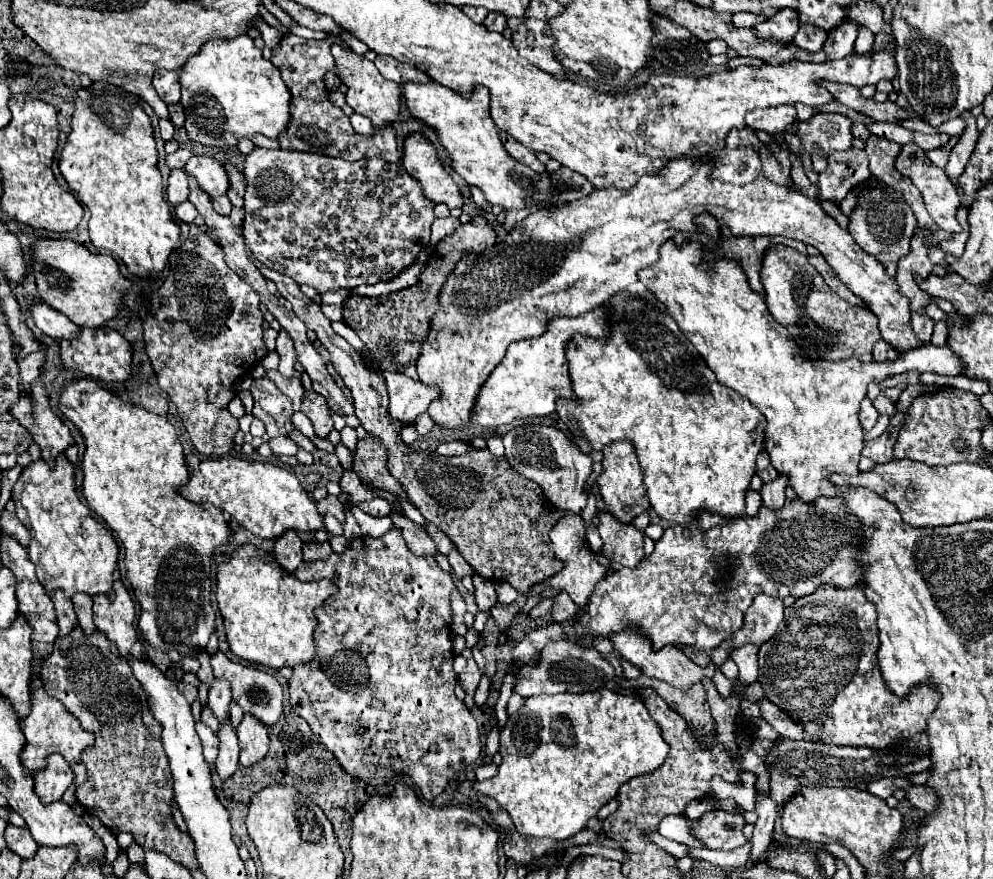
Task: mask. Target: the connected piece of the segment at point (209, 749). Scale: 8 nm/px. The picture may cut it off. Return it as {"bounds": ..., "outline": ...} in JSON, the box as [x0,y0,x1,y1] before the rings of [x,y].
{"bounds":[196,723,218,765],"outline":[[[196,723],[196,731],[198,731],[200,739],[202,739],[202,749],[204,749],[206,763],[208,765],[214,765],[214,761],[218,757],[218,737],[204,723]]]}

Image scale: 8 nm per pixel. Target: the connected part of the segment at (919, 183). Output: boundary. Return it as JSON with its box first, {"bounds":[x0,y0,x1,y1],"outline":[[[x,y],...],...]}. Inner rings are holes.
{"bounds":[896,143,962,233],"outline":[[[912,143],[912,145],[904,145],[902,151],[900,151],[900,155],[898,155],[898,159],[896,159],[896,169],[898,169],[902,175],[908,175],[908,177],[914,181],[914,185],[920,189],[920,193],[922,193],[922,197],[924,197],[924,203],[926,203],[926,209],[928,209],[930,217],[934,219],[934,223],[936,223],[938,227],[942,227],[942,229],[948,231],[948,233],[960,233],[960,231],[962,231],[962,225],[960,225],[958,219],[956,219],[956,213],[958,213],[958,209],[962,207],[960,195],[958,195],[956,187],[954,187],[954,183],[946,177],[944,169],[936,167],[936,165],[926,157],[926,151],[924,151],[924,149],[920,149],[920,147],[914,145],[914,143]]]}

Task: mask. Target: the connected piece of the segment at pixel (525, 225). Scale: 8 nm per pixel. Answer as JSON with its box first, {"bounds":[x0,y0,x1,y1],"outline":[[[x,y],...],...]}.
{"bounds":[416,113,922,429],"outline":[[[816,113],[812,115],[808,121],[802,121],[796,125],[796,131],[794,133],[784,133],[784,141],[778,143],[776,139],[772,139],[770,145],[764,145],[760,139],[756,139],[754,131],[752,129],[742,129],[742,131],[732,131],[728,137],[726,137],[726,147],[722,151],[716,153],[716,157],[702,157],[702,159],[676,159],[676,161],[670,161],[664,169],[660,169],[658,173],[650,173],[650,175],[644,175],[640,177],[640,181],[630,187],[630,189],[616,189],[616,187],[608,187],[608,189],[596,189],[592,191],[590,195],[574,201],[574,203],[568,203],[568,205],[562,205],[562,207],[556,207],[556,209],[538,209],[534,213],[530,213],[524,221],[516,223],[516,227],[506,235],[506,239],[502,243],[496,243],[490,253],[484,253],[484,257],[480,255],[470,255],[466,259],[462,259],[454,273],[448,277],[448,281],[444,283],[442,291],[440,291],[440,309],[436,311],[434,319],[432,319],[432,329],[430,329],[430,337],[424,341],[422,345],[422,353],[416,361],[416,371],[420,375],[420,381],[426,383],[426,385],[436,385],[440,389],[440,397],[428,407],[428,415],[432,417],[432,421],[436,425],[442,425],[446,429],[456,429],[460,425],[470,425],[470,417],[472,417],[472,409],[474,409],[474,403],[476,403],[476,397],[480,393],[480,387],[486,383],[486,379],[490,377],[490,373],[496,369],[496,365],[502,361],[502,357],[506,355],[506,347],[514,341],[520,341],[520,339],[532,339],[532,337],[538,337],[538,333],[544,333],[544,325],[550,321],[550,319],[556,319],[556,317],[578,317],[582,313],[588,313],[590,309],[596,309],[600,305],[604,305],[606,301],[610,301],[616,293],[620,291],[626,291],[630,285],[634,285],[638,281],[638,271],[640,269],[646,269],[654,263],[658,263],[660,259],[660,245],[664,245],[666,241],[674,239],[674,241],[688,241],[692,237],[700,239],[702,245],[706,247],[712,247],[712,237],[704,235],[698,225],[696,225],[696,217],[702,215],[702,213],[710,213],[716,221],[724,221],[724,225],[730,227],[730,233],[732,235],[746,235],[746,237],[756,237],[756,235],[768,235],[768,237],[776,237],[776,235],[782,235],[782,237],[788,237],[788,239],[796,239],[796,241],[802,241],[806,245],[814,245],[822,255],[824,259],[828,261],[828,265],[832,265],[832,269],[838,273],[838,277],[858,295],[862,297],[864,301],[868,301],[868,309],[878,317],[878,325],[880,325],[880,333],[886,341],[892,341],[892,345],[896,345],[896,349],[900,353],[904,353],[904,349],[914,349],[914,347],[920,347],[922,343],[914,339],[914,333],[912,333],[912,327],[910,327],[910,309],[908,309],[908,299],[900,293],[896,293],[896,283],[894,279],[890,279],[886,273],[884,273],[884,267],[874,259],[874,257],[868,257],[860,247],[858,243],[852,239],[852,235],[848,231],[842,231],[838,227],[838,223],[828,217],[828,213],[818,205],[816,199],[810,199],[802,193],[798,193],[796,189],[792,189],[792,153],[798,153],[802,157],[802,153],[810,153],[814,149],[820,149],[824,153],[824,157],[832,155],[834,151],[846,151],[852,147],[852,141],[854,141],[854,135],[852,135],[852,125],[854,121],[846,115],[840,115],[840,113]]]}

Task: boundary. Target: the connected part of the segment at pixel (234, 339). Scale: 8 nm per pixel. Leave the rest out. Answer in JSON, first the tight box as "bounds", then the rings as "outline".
{"bounds":[144,233,268,457],"outline":[[[206,233],[188,237],[174,249],[168,261],[168,273],[164,283],[150,297],[150,311],[144,319],[144,343],[146,353],[156,371],[160,389],[170,397],[182,415],[182,423],[194,443],[194,447],[208,457],[228,457],[234,447],[234,435],[240,425],[228,411],[228,403],[236,397],[234,383],[242,381],[254,371],[260,359],[268,355],[262,339],[262,311],[258,293],[224,263],[224,251]]]}

